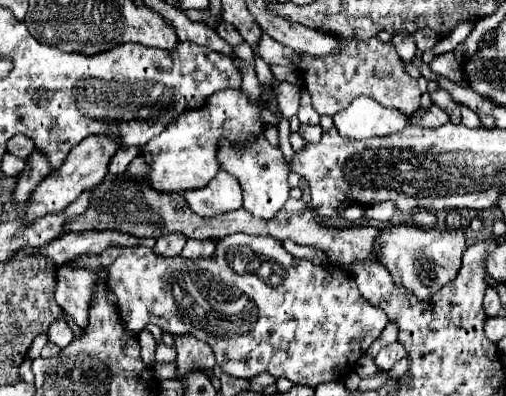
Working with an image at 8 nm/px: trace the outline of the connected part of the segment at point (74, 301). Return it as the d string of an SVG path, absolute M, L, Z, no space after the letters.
M73 267L57 269L55 299L59 307L67 311L81 329L87 327L91 295L95 295L97 281L99 277L87 269L73 269Z

